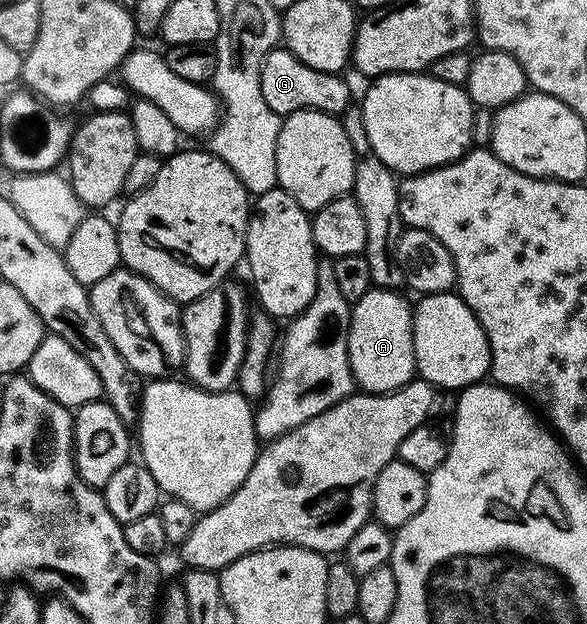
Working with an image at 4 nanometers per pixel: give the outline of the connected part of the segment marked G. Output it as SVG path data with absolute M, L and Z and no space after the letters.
M287 49L271 51L262 61L262 97L266 105L282 117L296 111L321 111L327 115L343 116L353 106L352 87L343 74L331 75L318 69L310 69L294 53Z

